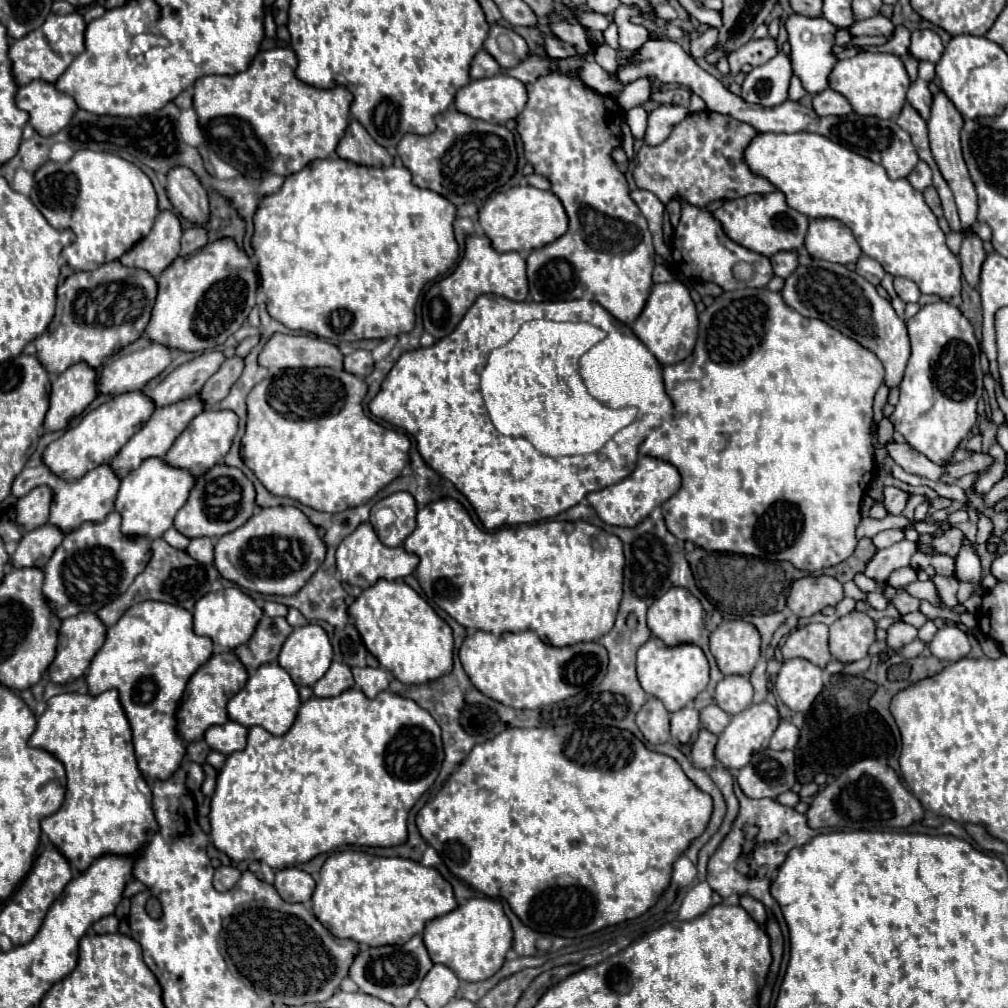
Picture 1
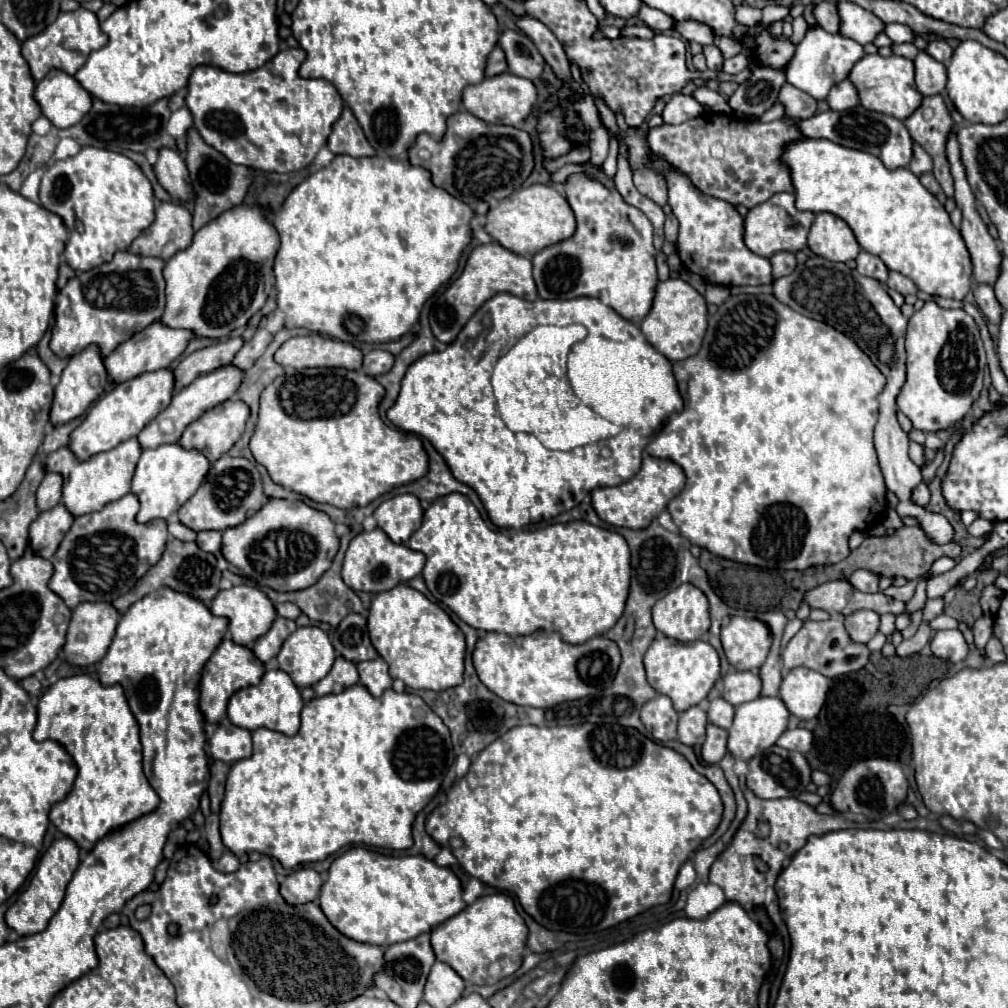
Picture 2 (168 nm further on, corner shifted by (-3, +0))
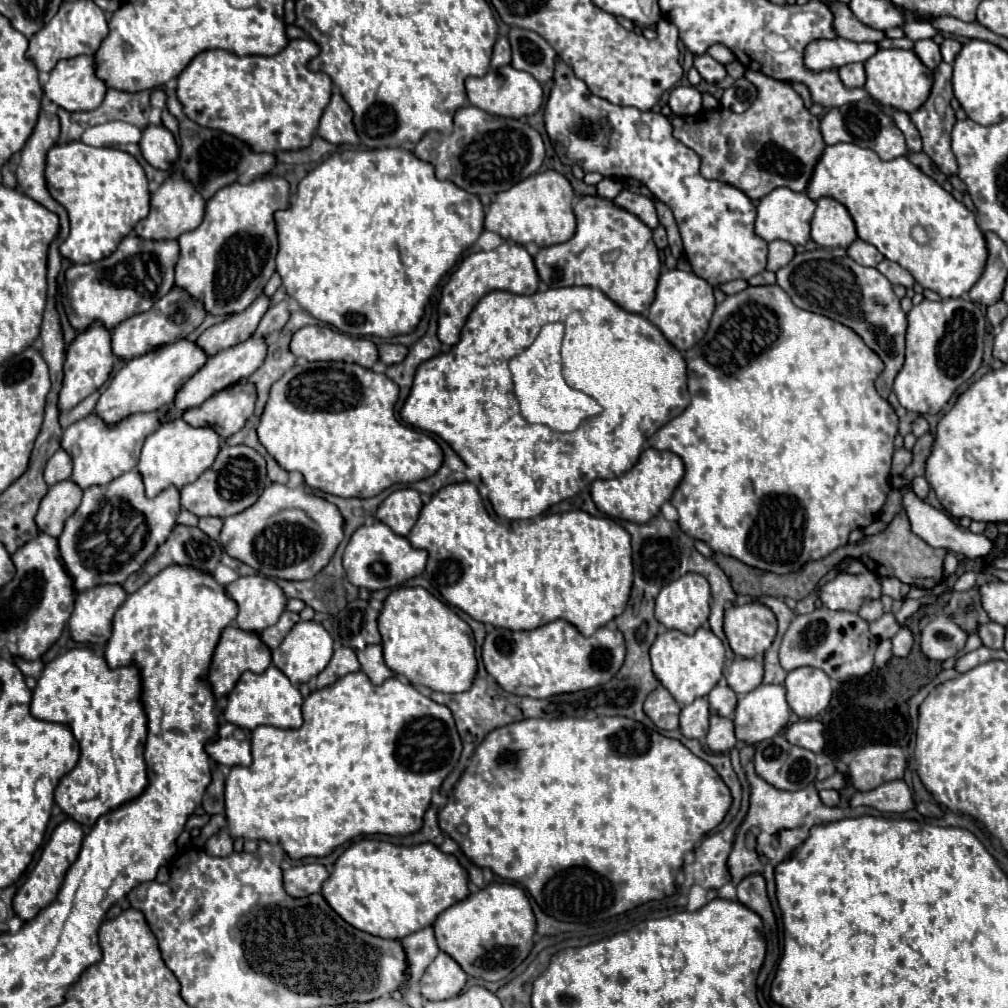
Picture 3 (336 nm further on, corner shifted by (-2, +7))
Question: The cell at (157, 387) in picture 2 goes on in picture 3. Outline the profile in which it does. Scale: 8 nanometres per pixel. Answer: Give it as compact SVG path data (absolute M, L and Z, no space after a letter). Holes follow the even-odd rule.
M180 339L170 345L162 345L144 353L142 357L134 357L126 361L126 365L112 377L108 389L96 403L96 413L106 423L118 423L120 419L132 413L156 411L160 407L170 407L178 389L208 361L208 355L194 341Z

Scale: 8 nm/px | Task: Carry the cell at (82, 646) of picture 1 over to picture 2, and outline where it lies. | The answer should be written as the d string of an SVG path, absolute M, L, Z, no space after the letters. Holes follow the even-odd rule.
M103 602L79 604L73 610L73 616L71 616L71 622L67 628L67 642L63 646L63 654L65 654L67 664L87 668L87 666L95 664L97 660L101 660L111 644L117 620L119 620L119 614L115 612L115 608L111 604L103 604Z

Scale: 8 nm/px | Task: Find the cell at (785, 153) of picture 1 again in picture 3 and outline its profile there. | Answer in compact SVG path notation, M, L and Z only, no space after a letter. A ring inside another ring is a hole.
M852 143L830 145L816 165L806 193L814 201L820 197L832 197L840 201L850 211L862 241L874 245L886 259L902 265L924 289L936 291L942 299L964 297L980 279L982 267L986 267L986 239L976 225L974 213L962 201L956 201L948 191L944 191L934 179L922 173L904 155L892 161L882 161L874 151Z

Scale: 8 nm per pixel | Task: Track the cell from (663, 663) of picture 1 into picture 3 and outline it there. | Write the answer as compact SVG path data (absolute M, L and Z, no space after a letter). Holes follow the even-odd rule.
M698 629L694 635L684 635L680 631L660 633L650 649L652 669L656 679L672 693L680 703L692 703L696 697L704 697L722 677L722 667L726 661L722 641L710 629Z

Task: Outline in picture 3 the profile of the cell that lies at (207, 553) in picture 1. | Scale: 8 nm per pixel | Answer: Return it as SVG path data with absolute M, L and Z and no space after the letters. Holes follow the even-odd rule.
M202 517L200 523L198 523L198 527L206 535L210 535L212 539L218 541L218 535L220 535L220 529L222 529L222 519L218 519L218 517Z

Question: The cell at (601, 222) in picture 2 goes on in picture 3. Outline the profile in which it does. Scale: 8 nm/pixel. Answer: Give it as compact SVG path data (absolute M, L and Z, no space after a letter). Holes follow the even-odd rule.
M580 197L574 205L574 213L574 237L566 243L544 247L536 255L534 263L540 279L548 287L598 287L630 313L648 311L654 301L656 283L662 271L660 255L652 241L652 229L646 227L636 215L602 197Z

